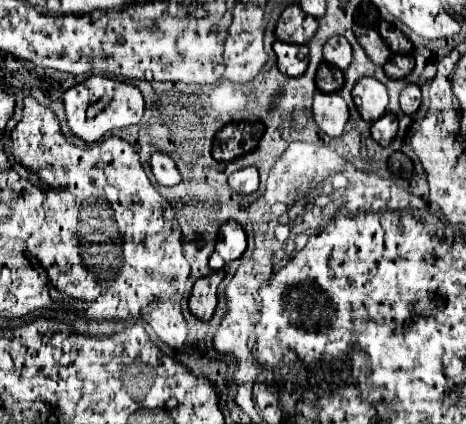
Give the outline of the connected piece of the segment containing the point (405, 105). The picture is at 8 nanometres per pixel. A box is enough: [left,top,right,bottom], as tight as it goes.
[400,83,420,113]

